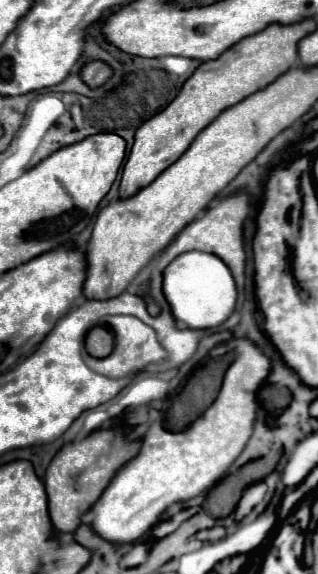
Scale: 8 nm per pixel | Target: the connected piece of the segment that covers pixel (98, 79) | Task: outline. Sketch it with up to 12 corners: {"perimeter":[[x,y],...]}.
{"perimeter":[[90,60],[80,68],[80,78],[90,88],[100,88],[112,76],[102,60]]}

